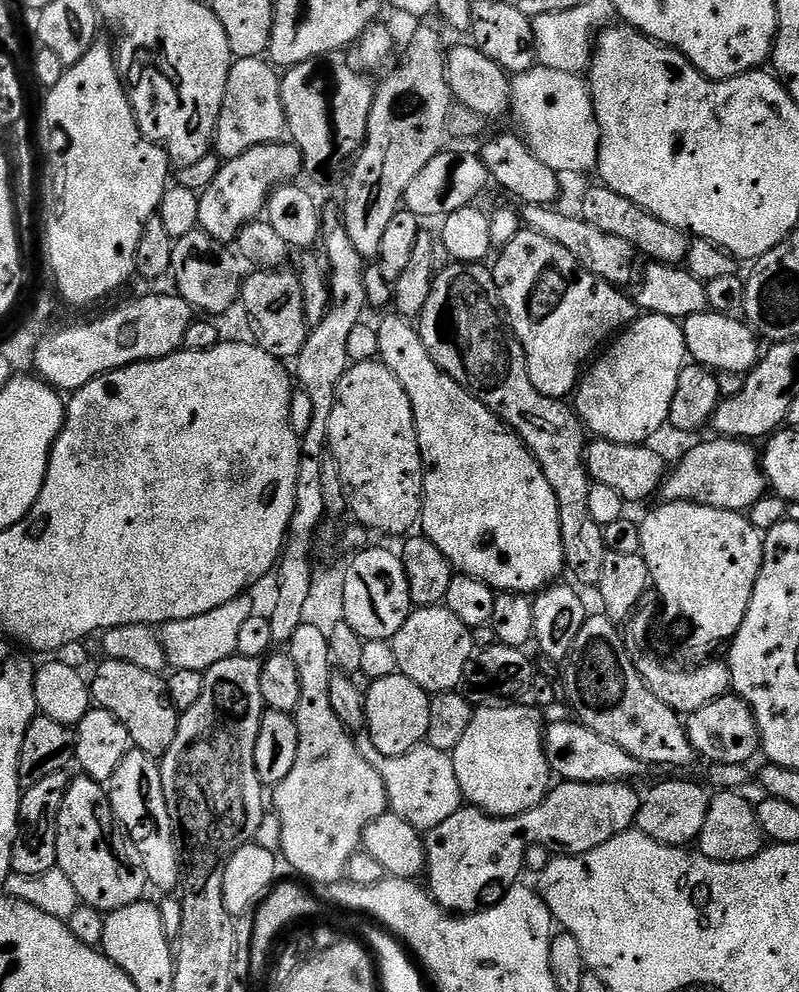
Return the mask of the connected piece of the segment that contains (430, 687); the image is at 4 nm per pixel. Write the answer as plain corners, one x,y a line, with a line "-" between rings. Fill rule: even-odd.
443,606
413,610
391,641
394,658
398,658
399,675
410,678
410,682
429,694
459,689
468,659
474,656
472,629
458,622
452,611

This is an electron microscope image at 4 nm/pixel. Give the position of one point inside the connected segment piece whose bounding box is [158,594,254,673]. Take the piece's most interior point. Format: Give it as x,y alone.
197,643

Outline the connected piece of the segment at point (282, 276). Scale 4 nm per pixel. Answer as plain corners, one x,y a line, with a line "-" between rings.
256,270
249,280
243,281
238,297
248,311
252,323
251,339
266,354
281,362
295,361
297,354
306,342
310,325
304,316
304,291
300,285
301,277
289,270

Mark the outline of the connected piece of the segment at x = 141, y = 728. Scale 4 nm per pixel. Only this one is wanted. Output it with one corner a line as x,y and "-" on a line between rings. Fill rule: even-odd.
105,659
103,663
98,665
96,673
90,676
90,691
93,701
110,714
114,714
114,718
118,718
118,722
122,722
122,726
126,726
132,743
137,749
155,758
164,757
166,750
170,750
171,744
174,743
174,734
178,734
178,722
180,721
180,713
172,704
165,677
131,665
130,662

